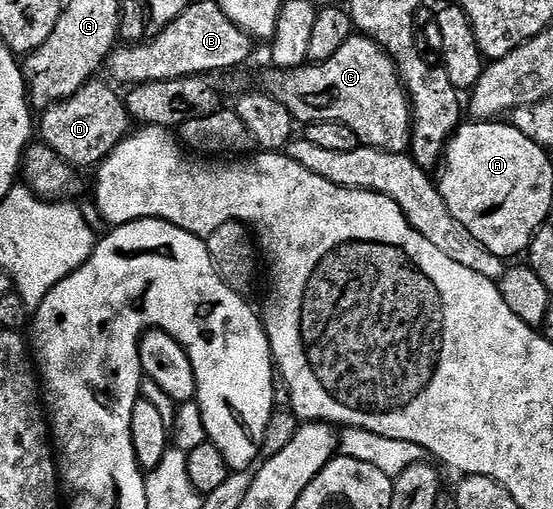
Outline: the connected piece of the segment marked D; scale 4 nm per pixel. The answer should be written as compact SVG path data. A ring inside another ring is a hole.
M99 77L89 80L84 87L77 89L77 93L73 93L73 97L46 108L42 112L43 120L37 123L37 135L41 142L73 169L98 168L133 130L133 120L126 102L115 96L116 88L110 82L102 83L101 80Z

